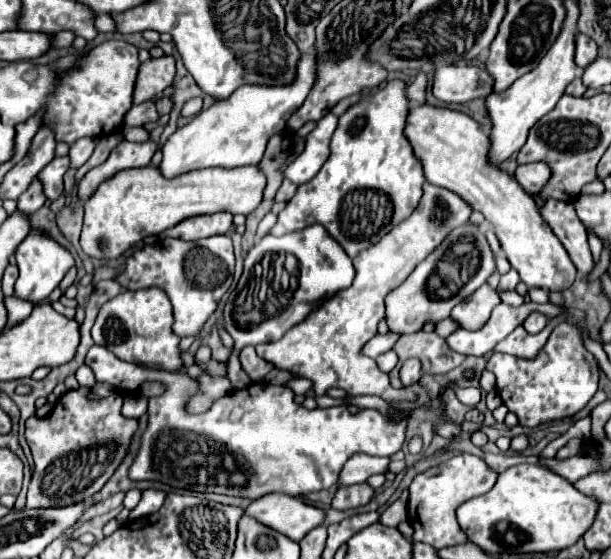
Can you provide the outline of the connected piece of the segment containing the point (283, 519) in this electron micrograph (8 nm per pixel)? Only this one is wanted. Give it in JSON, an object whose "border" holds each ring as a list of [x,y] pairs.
{"border":[[[267,494],[253,500],[245,508],[247,516],[253,516],[257,522],[285,534],[293,542],[299,542],[309,530],[317,528],[323,522],[323,510],[307,506],[299,498],[287,494]]]}

